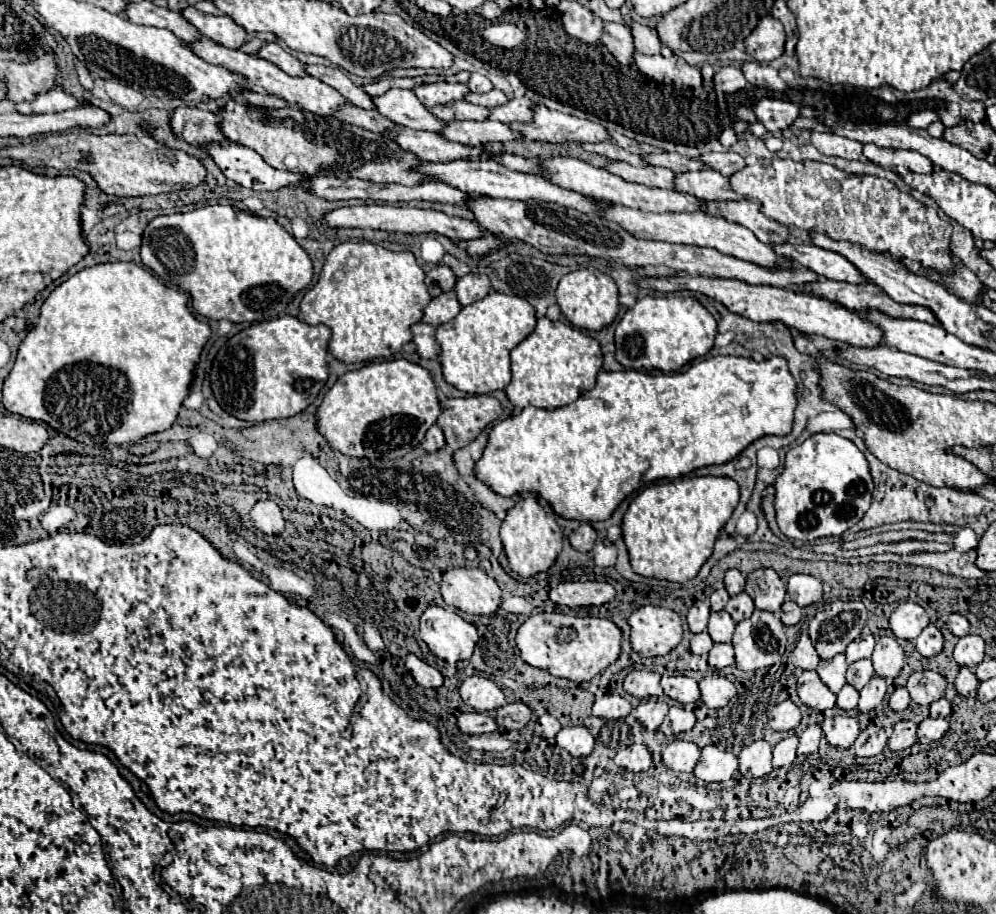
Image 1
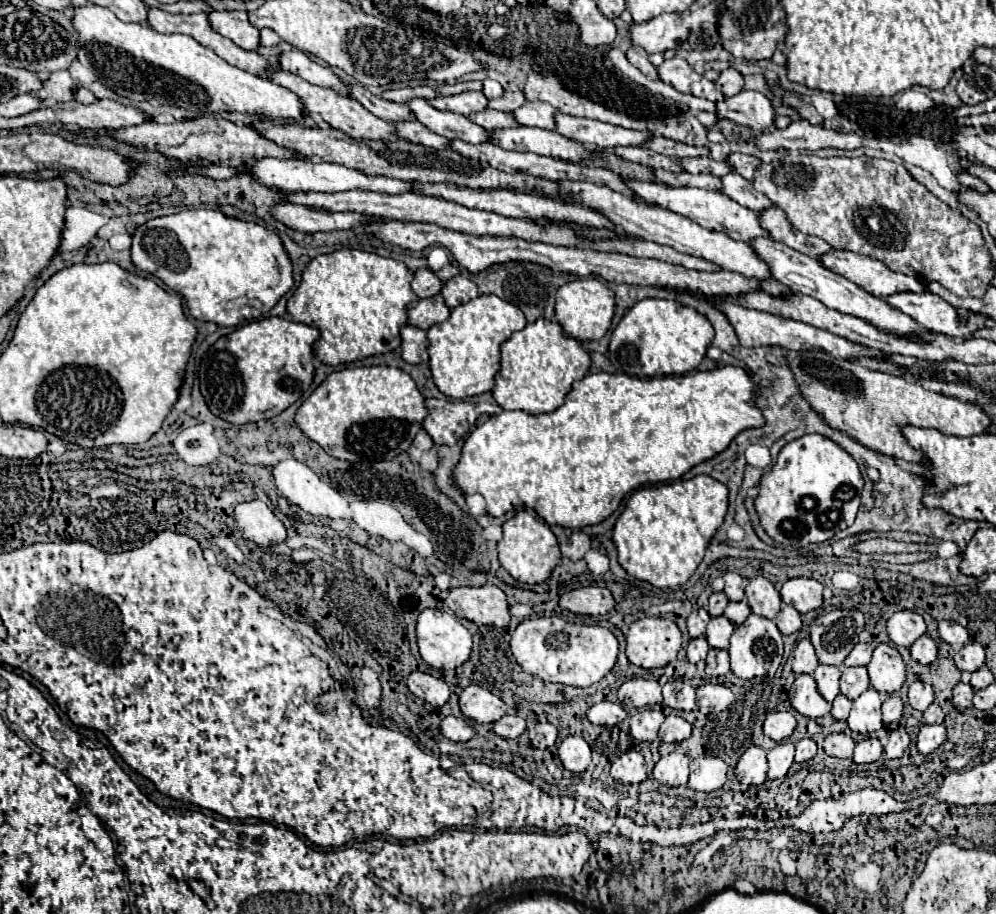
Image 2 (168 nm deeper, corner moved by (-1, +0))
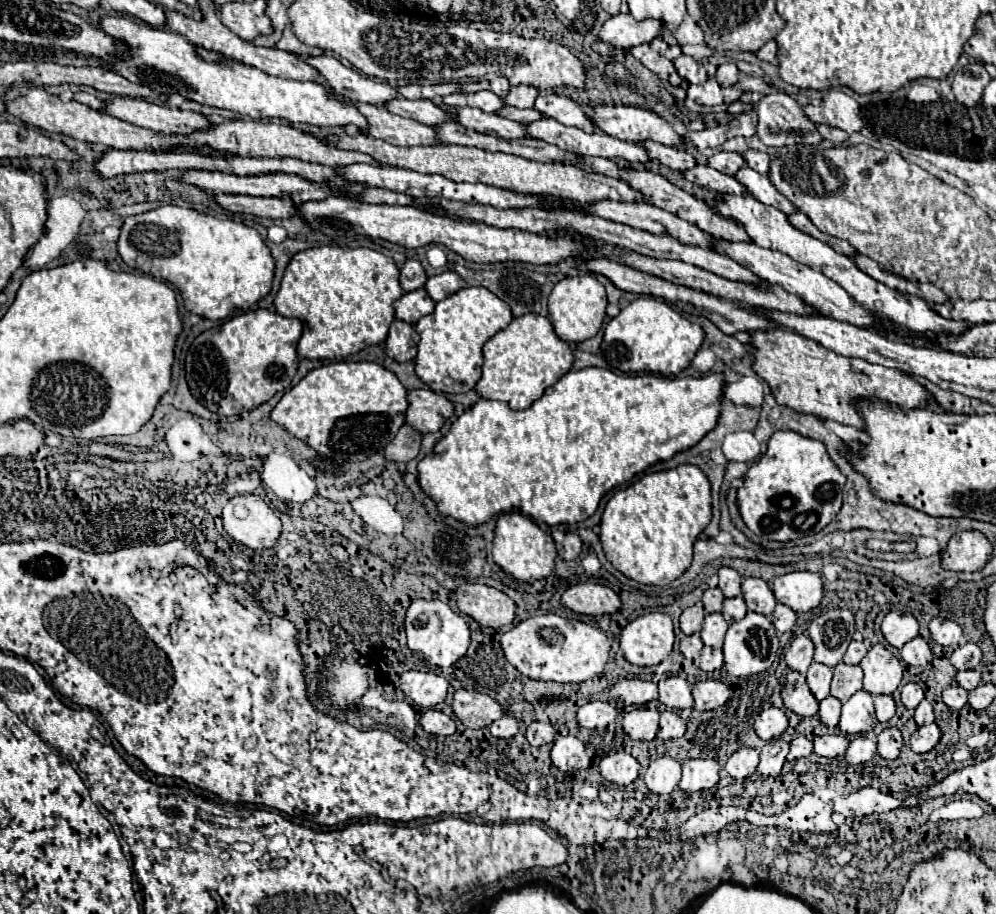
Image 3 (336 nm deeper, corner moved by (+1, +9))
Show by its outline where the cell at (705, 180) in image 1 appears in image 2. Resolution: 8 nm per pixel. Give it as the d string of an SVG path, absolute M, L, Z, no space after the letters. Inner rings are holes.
M728 173L722 177L722 193L728 195L730 199L734 199L736 203L752 209L752 211L764 211L768 207L772 207L772 201L754 189L754 185L750 181L746 181L744 177L740 177L738 173Z

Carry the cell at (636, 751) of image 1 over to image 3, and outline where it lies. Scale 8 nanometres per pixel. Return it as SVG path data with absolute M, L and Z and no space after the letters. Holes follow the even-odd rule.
M610 752L600 760L600 774L618 786L628 786L632 784L640 774L642 766L640 762L626 752Z

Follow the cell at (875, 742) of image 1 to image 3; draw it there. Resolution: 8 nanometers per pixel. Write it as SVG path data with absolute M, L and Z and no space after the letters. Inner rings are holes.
M858 734L852 738L852 742L846 750L846 760L850 764L864 764L864 762L872 760L874 754L876 754L876 742L870 736Z

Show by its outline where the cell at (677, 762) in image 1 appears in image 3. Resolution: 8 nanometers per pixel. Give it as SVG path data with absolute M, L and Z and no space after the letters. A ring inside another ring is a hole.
M660 756L650 762L650 766L644 772L646 786L656 794L670 794L678 788L680 782L680 762L670 756Z

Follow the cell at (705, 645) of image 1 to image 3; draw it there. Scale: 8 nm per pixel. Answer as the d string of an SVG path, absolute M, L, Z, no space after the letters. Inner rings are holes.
M692 634L692 636L684 636L680 640L680 652L690 658L690 660L698 660L700 658L700 652L702 652L702 638L700 634Z

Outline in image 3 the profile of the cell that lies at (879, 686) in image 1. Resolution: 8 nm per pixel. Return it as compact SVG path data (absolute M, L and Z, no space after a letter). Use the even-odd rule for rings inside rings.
M858 690L848 702L842 704L840 732L842 734L866 734L878 724L874 714L874 696L866 690Z

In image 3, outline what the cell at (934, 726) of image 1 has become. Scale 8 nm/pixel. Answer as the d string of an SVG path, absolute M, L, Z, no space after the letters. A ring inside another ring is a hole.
M936 722L932 724L926 724L926 726L920 726L912 738L910 738L910 748L914 752L928 752L932 750L940 740L940 728L936 726Z

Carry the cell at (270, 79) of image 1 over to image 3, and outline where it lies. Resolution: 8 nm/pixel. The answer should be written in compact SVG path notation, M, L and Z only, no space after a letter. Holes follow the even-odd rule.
M354 102L354 108L366 118L368 128L362 132L372 138L380 138L384 142L396 144L396 146L416 146L416 144L438 144L434 138L434 130L426 124L420 124L410 118L396 116L388 112L384 106L372 106Z

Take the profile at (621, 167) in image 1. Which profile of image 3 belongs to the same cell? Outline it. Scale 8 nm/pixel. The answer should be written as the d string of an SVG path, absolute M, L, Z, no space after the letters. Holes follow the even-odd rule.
M696 164L694 168L682 172L686 180L690 180L692 184L698 184L698 186L706 186L710 190L716 190L716 192L734 192L734 194L746 194L746 188L742 188L742 184L736 182L736 178L732 176L726 176L710 166L700 166Z

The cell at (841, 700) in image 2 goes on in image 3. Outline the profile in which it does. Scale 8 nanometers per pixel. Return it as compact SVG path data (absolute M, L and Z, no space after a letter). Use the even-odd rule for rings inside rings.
M834 696L824 698L820 702L820 712L818 712L822 724L826 724L828 728L836 728L838 720L840 720L840 708L842 708L842 702L838 698L834 698Z

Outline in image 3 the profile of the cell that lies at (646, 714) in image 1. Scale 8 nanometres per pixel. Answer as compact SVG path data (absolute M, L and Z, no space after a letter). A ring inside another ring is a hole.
M634 708L622 720L624 732L632 740L654 740L658 732L658 710L652 708Z

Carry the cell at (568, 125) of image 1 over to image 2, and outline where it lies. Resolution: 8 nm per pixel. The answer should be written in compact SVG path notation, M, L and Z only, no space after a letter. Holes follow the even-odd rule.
M556 113L556 131L582 145L596 145L598 149L612 149L624 145L642 145L652 137L652 131L634 131L618 125L602 123L586 117L572 117Z

